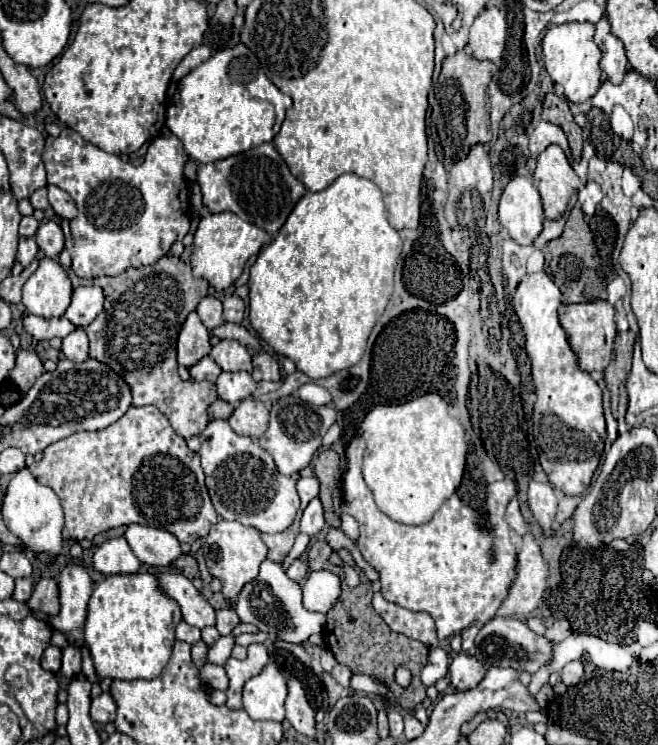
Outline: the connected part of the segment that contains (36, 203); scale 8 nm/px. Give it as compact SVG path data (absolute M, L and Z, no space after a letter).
M39 188L31 198L31 204L33 204L33 208L37 208L37 210L47 210L49 208L49 200L47 200L47 188Z

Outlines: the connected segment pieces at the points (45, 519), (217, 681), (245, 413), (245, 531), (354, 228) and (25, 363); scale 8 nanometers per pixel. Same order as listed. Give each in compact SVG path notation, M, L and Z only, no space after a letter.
M27 468L17 472L13 480L7 486L5 500L1 506L1 518L11 534L21 538L25 542L25 550L31 552L47 552L51 556L57 556L63 546L61 528L63 528L63 508L57 498L57 494L49 488L39 484Z
M205 664L201 668L201 680L203 684L215 688L215 690L227 690L229 688L229 678L223 666L215 666L215 664Z
M245 398L229 416L229 426L247 438L261 438L269 424L269 410L255 398Z
M219 520L207 534L203 542L203 554L209 572L213 578L219 578L223 582L223 596L231 602L235 602L237 594L241 588L255 580L259 574L261 562L267 558L267 546L261 540L261 532L251 526L243 526L241 522L229 522L229 520Z
M343 174L325 190L307 192L289 214L277 238L251 266L247 284L249 322L261 340L277 354L291 358L297 370L313 380L351 368L363 356L367 338L391 298L393 270L399 256L401 238L387 220L381 190L367 178Z
M19 350L15 368L9 372L10 379L17 389L23 394L26 393L41 374L45 374L45 368L39 356L33 350Z

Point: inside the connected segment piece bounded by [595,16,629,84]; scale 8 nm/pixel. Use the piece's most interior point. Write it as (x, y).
(614, 62)

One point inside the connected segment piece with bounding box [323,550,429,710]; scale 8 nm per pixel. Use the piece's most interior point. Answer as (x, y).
(358, 638)

